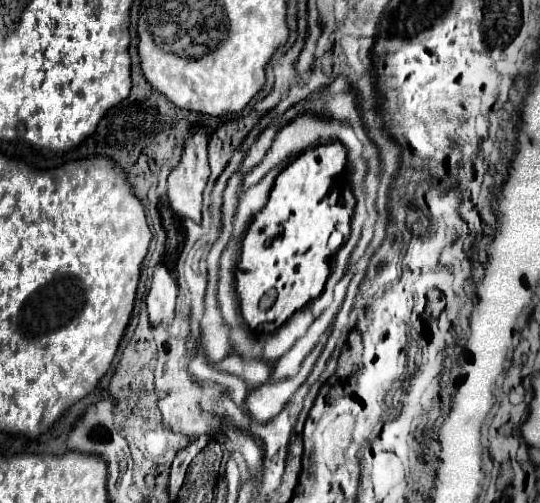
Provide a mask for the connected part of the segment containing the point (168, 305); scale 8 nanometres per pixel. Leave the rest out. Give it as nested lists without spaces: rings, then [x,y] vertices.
[[[158,262],[154,268],[154,276],[152,276],[152,284],[148,290],[148,314],[150,314],[150,322],[154,326],[158,326],[160,322],[168,324],[174,318],[174,306],[176,306],[176,280],[172,276],[172,272],[168,270],[168,266],[164,262]]]

